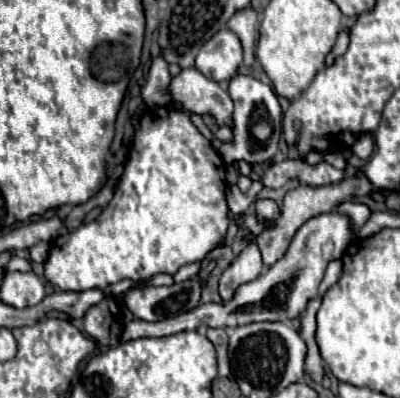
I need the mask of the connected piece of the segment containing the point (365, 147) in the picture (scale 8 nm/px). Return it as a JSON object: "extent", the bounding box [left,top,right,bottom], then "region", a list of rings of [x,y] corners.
{"extent":[356,134,374,160],"region":[[[360,134],[358,138],[358,144],[356,144],[356,156],[366,160],[370,158],[370,150],[374,148],[374,142],[372,142],[372,136],[370,134]]]}

